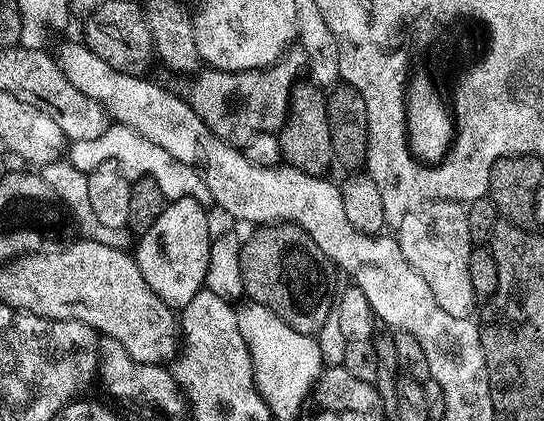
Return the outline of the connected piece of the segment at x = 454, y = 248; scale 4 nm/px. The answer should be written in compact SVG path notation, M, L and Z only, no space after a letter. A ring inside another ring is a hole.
M431 199L415 205L397 222L396 240L404 259L424 278L424 283L436 295L436 303L448 311L448 315L470 317L476 298L472 283L468 280L468 255L472 242L468 235L466 205L461 201Z

